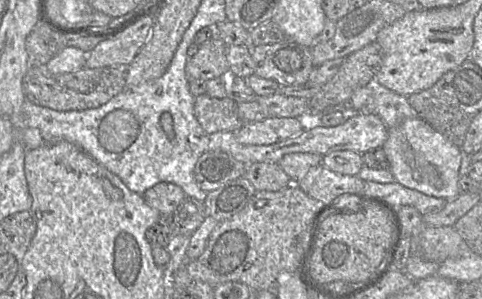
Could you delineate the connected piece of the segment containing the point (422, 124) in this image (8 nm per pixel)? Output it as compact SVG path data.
M420 117L407 118L397 126L388 128L388 138L382 148L390 162L391 173L401 185L446 200L453 200L461 194L459 188L459 169L462 161L460 148Z

